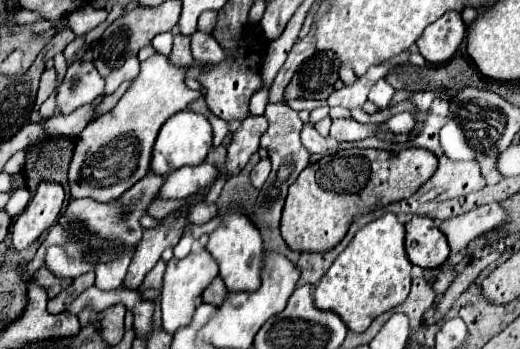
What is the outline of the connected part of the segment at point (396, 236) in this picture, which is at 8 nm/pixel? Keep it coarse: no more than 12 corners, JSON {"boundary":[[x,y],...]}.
{"boundary":[[404,225],[358,229],[314,305],[364,333],[408,295]]}

